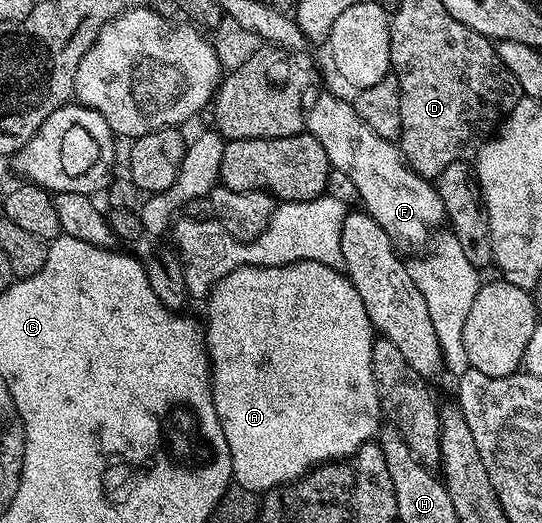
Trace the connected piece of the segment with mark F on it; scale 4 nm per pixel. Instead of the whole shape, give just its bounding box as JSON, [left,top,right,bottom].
[305,95,446,247]

